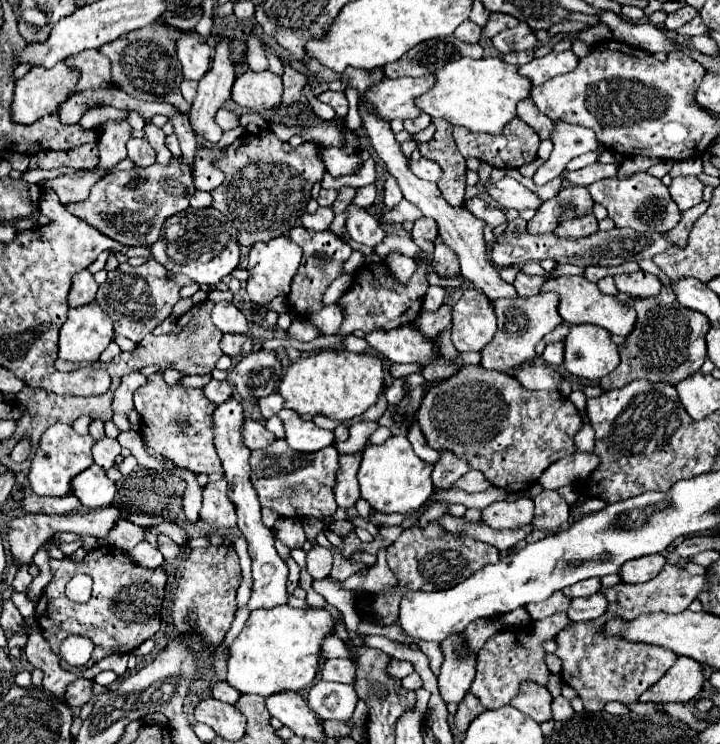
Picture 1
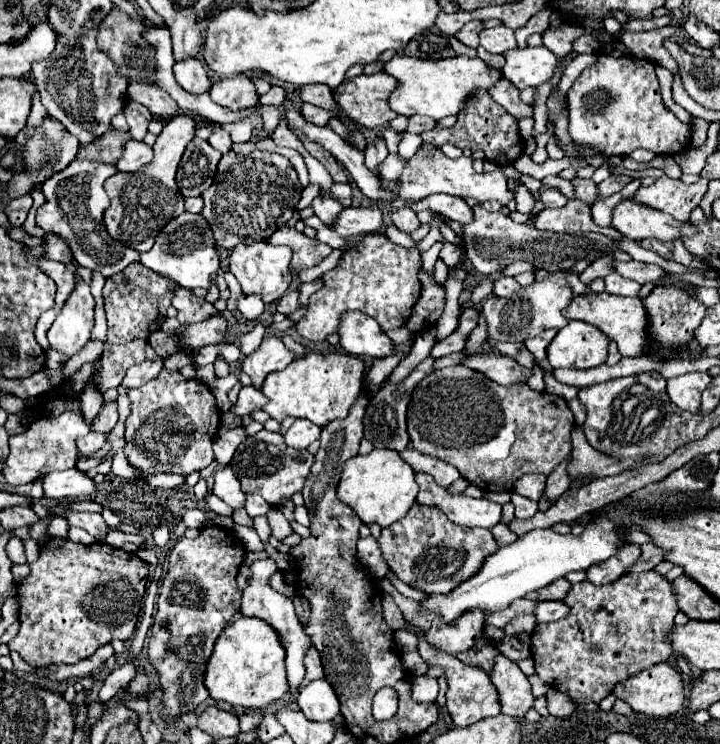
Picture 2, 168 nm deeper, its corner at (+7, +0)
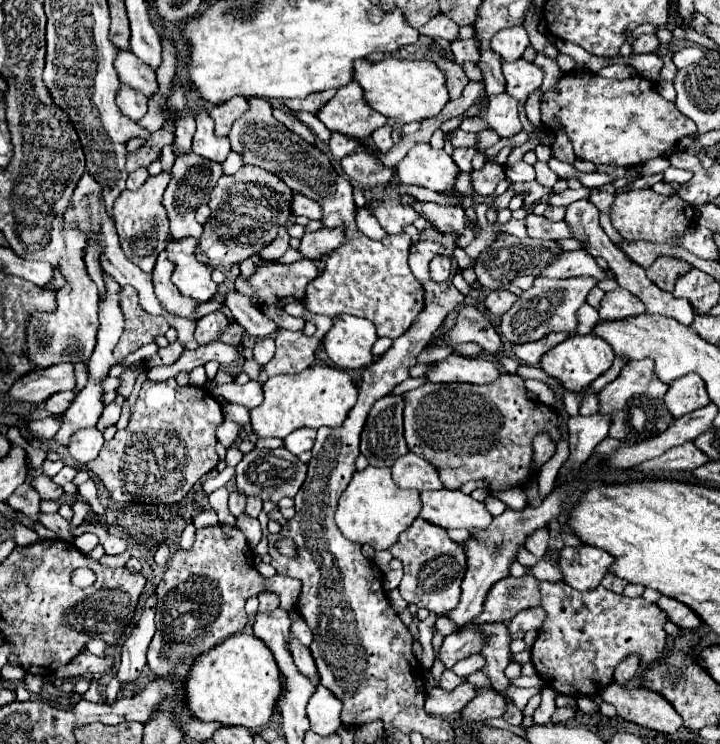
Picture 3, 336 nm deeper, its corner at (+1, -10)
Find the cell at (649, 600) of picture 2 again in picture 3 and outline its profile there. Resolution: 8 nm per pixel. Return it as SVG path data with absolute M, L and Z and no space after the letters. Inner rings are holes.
M540 583L540 607L546 611L546 619L538 629L538 639L532 645L532 663L542 679L546 679L548 687L562 695L596 695L606 685L614 681L616 665L628 657L630 653L640 655L642 665L650 665L666 653L666 633L662 611L654 603L646 603L644 599L616 595L604 587L596 587L592 591L576 591L566 583Z

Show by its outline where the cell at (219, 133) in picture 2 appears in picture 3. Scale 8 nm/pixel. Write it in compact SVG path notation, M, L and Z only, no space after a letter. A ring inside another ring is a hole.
M200 109L196 117L196 133L192 141L192 151L204 159L224 163L226 157L230 155L230 141L228 137L216 137L214 135L214 121L208 117L204 109Z

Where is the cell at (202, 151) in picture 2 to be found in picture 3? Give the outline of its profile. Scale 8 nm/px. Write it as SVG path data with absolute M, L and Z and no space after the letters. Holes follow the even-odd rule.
M194 153L178 157L174 161L172 179L170 179L170 183L164 191L164 197L162 197L162 205L164 205L164 209L168 213L168 221L170 221L170 235L172 235L174 241L180 241L180 239L186 239L186 237L200 239L202 225L196 221L194 213L200 205L208 203L210 191L214 189L220 175L222 175L222 165L220 163L210 163L208 159L200 159Z

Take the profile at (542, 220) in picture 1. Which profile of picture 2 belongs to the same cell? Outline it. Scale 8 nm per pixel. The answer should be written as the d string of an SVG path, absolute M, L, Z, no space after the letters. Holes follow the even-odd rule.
M546 189L540 193L540 201L546 209L560 209L568 203L568 197L560 193L560 189Z

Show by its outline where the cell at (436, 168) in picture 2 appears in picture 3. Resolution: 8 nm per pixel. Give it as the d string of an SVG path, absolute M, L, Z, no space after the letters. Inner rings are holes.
M416 143L406 157L396 165L396 175L404 185L420 185L432 191L454 187L458 167L442 149L432 149L430 143Z

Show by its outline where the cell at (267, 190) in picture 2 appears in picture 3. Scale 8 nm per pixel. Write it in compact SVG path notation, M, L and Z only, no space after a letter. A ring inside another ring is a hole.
M242 167L232 177L222 175L216 187L212 189L212 195L208 201L212 215L204 223L204 233L198 243L200 253L196 251L196 259L210 267L230 267L230 265L242 263L248 257L254 257L262 247L272 243L274 235L278 233L278 227L286 225L286 221L290 219L290 193L292 191L276 175L270 175L268 171L258 171L256 167Z

